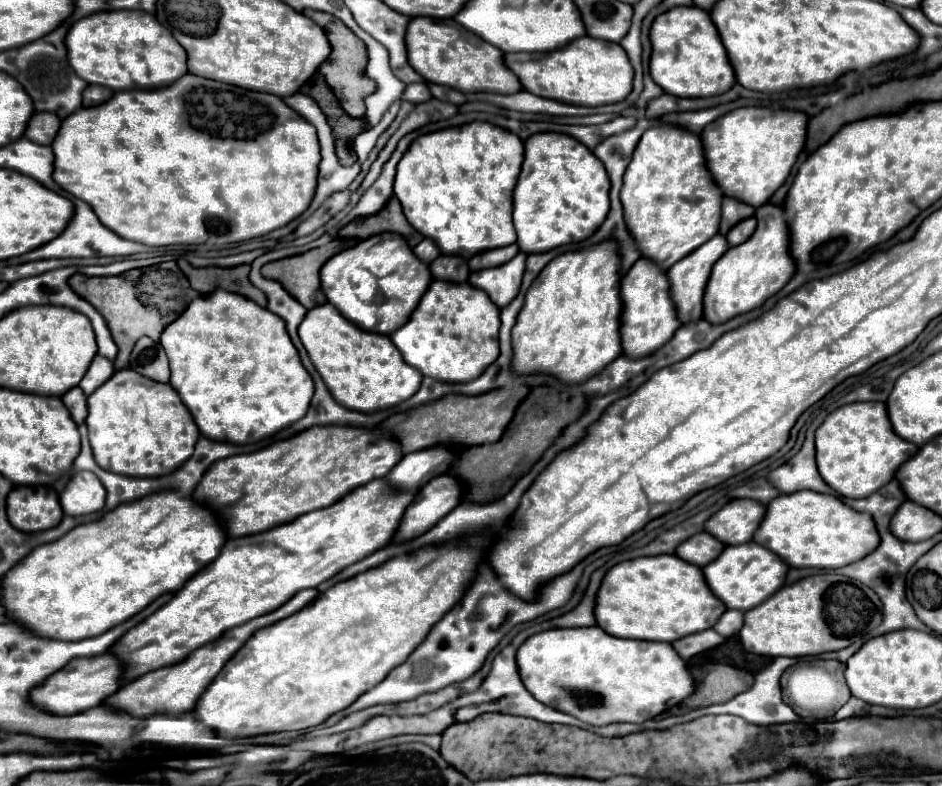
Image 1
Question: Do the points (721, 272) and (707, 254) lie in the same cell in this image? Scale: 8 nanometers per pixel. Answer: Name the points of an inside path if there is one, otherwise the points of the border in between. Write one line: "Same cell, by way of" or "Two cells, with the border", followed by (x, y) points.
Two cells, with the border (703, 318), (703, 300), (712, 267), (730, 247)

